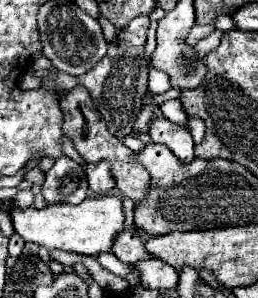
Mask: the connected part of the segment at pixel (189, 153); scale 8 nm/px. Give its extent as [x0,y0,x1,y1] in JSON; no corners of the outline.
[149,118,193,162]

